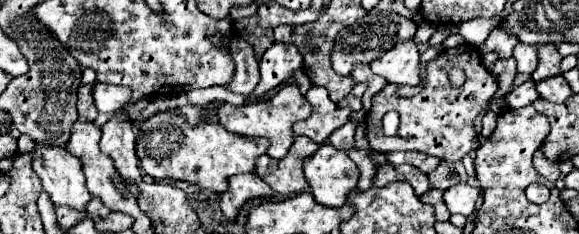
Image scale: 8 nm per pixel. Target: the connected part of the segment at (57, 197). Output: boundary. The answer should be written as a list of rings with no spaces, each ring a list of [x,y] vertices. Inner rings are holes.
[[[36,145],[32,167],[54,205],[86,209],[92,195],[86,189],[82,163],[78,157],[70,155],[66,149]]]

